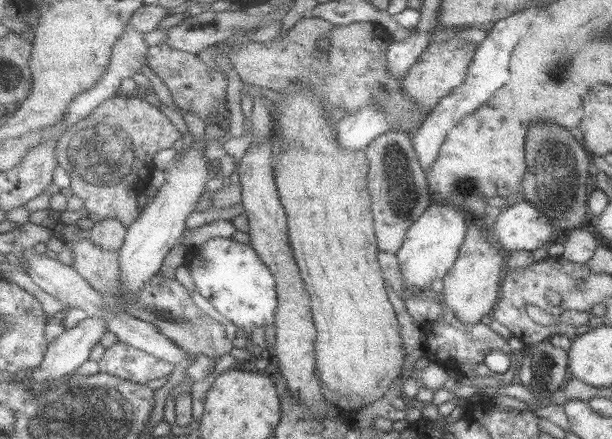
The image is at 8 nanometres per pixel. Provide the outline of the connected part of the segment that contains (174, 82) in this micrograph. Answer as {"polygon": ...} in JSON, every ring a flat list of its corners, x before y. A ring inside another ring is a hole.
{"polygon":[[166,44,157,45,148,49,148,66,169,89,170,96,180,110,192,112,203,121,206,120,208,124,216,124,218,128,228,132,230,114,226,104,227,76,204,64,202,56,176,50],[212,117,214,122,211,123]]}

